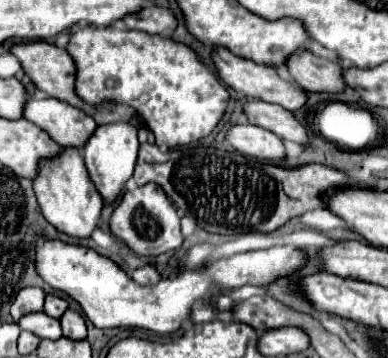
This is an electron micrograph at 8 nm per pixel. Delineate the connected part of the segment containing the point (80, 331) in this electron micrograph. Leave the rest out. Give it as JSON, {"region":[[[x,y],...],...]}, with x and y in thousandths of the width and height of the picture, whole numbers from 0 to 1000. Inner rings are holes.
{"region":[[[170,866],[165,888],[155,888],[155,905],[160,905],[160,927],[170,944],[180,944],[180,950],[216,950],[222,944],[222,899],[201,872]]]}

